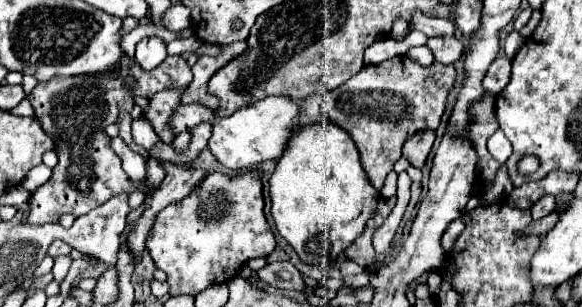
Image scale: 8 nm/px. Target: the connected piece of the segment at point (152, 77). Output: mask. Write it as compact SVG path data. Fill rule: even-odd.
M125 55L121 57L121 69L117 77L105 75L81 75L81 77L55 77L51 81L39 83L29 101L35 109L35 117L41 123L43 131L55 139L55 153L59 163L53 169L51 179L41 185L29 201L31 225L57 223L61 213L73 213L75 217L99 207L109 197L115 197L123 191L135 191L133 183L127 183L127 175L121 167L121 159L111 149L111 137L105 133L105 127L115 123L121 111L131 111L135 97L153 97L165 89L181 89L191 83L191 67L181 55L171 55L153 71L145 71L139 63ZM127 77L135 79L135 87L127 85Z

